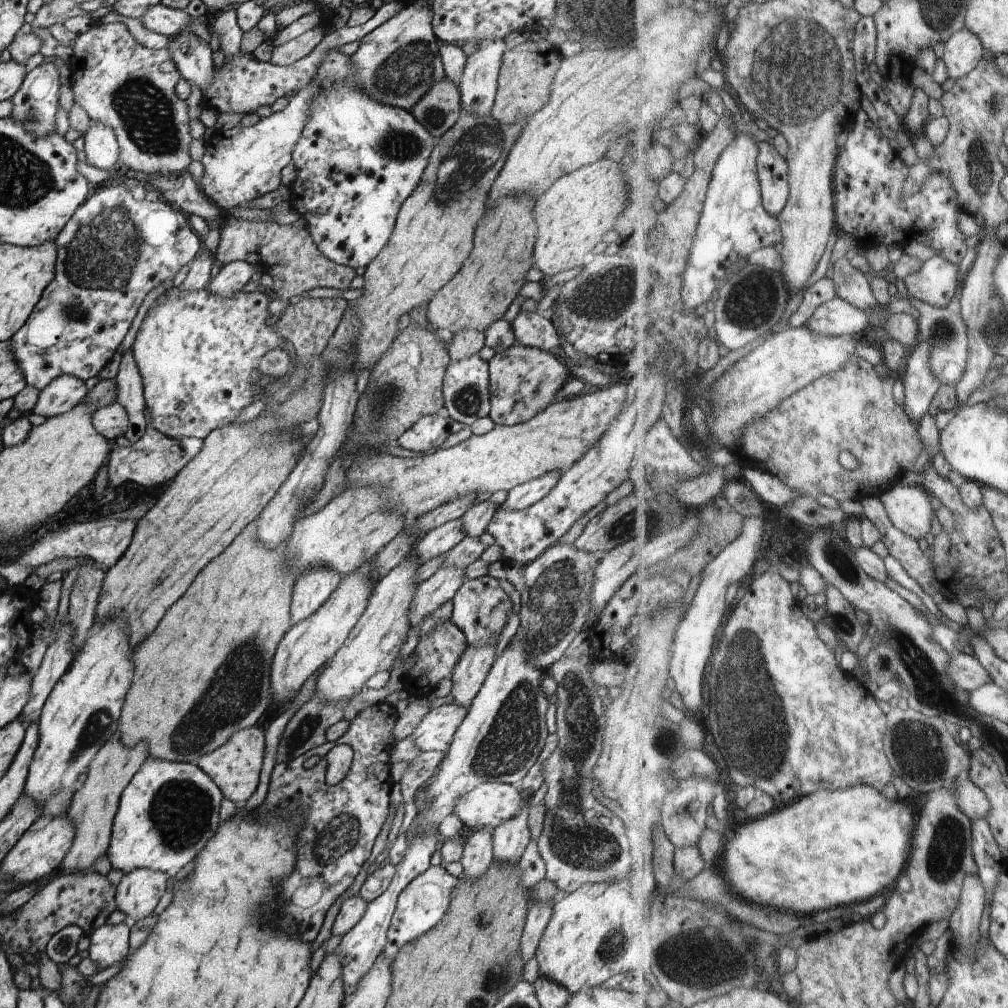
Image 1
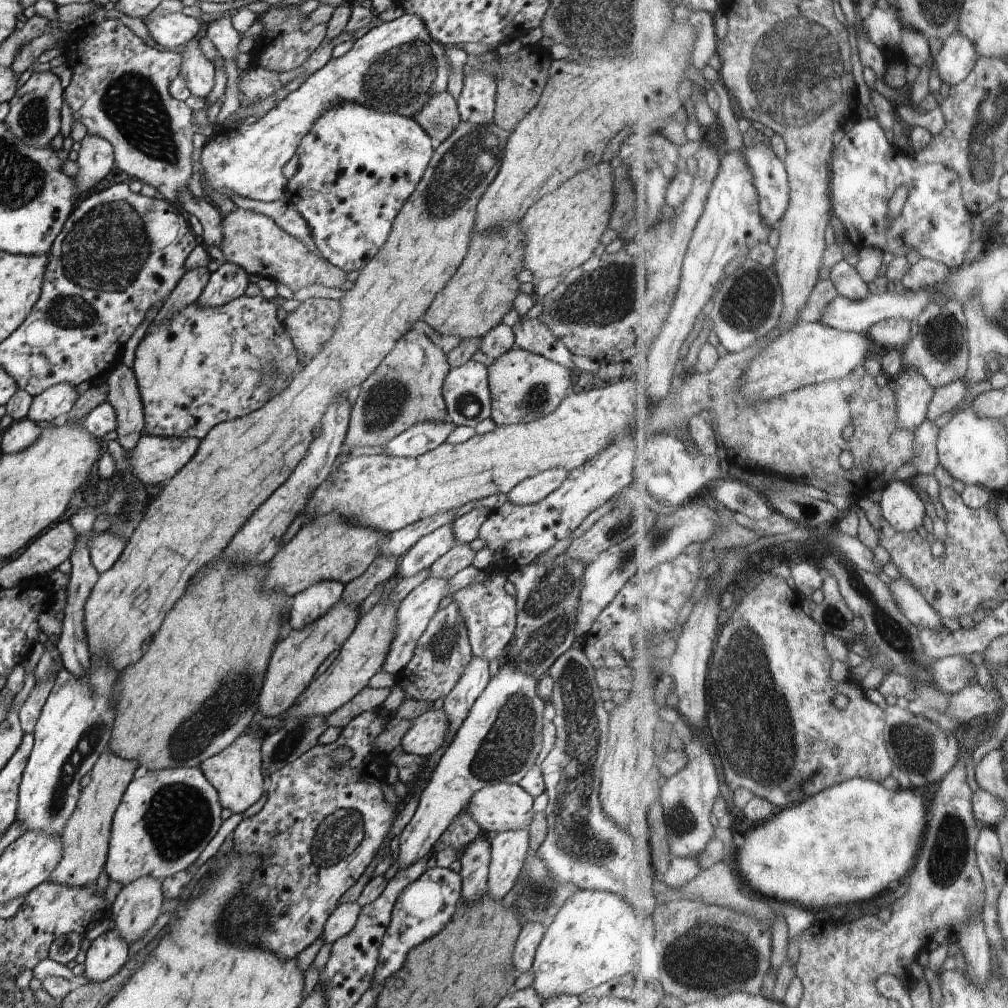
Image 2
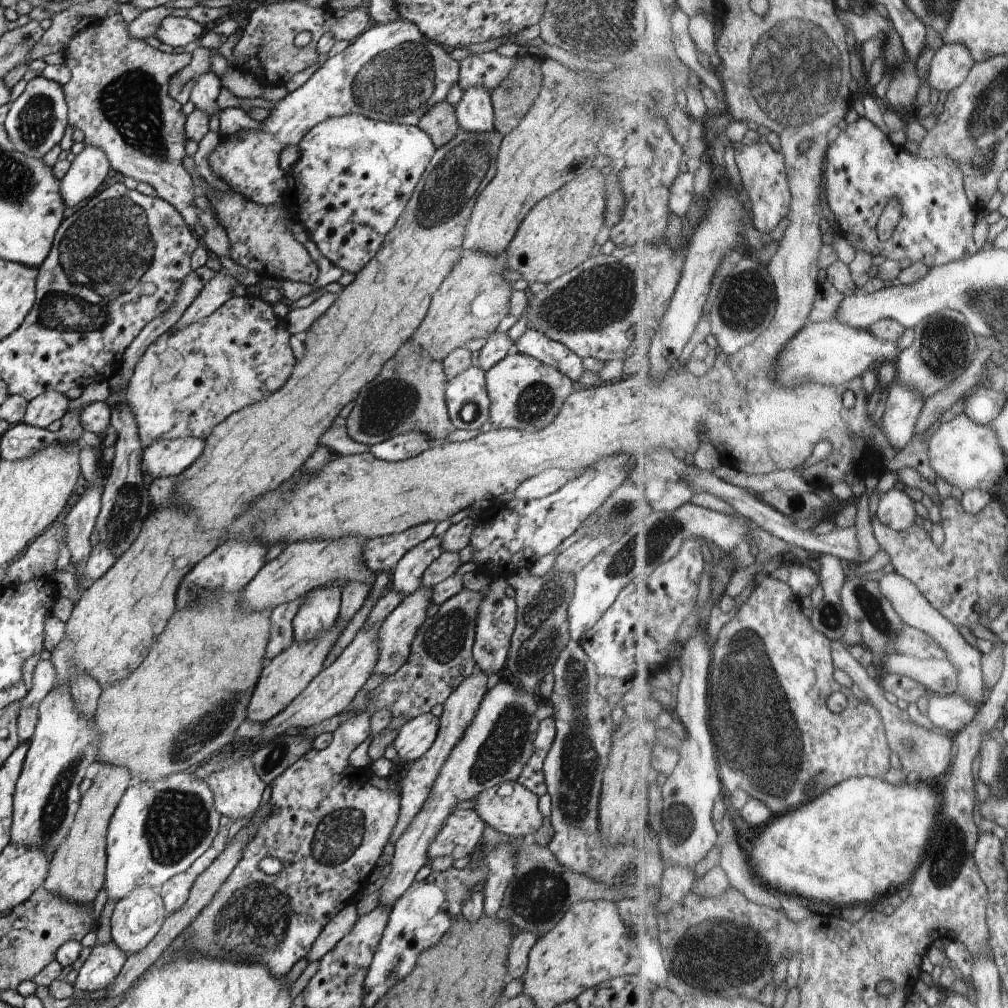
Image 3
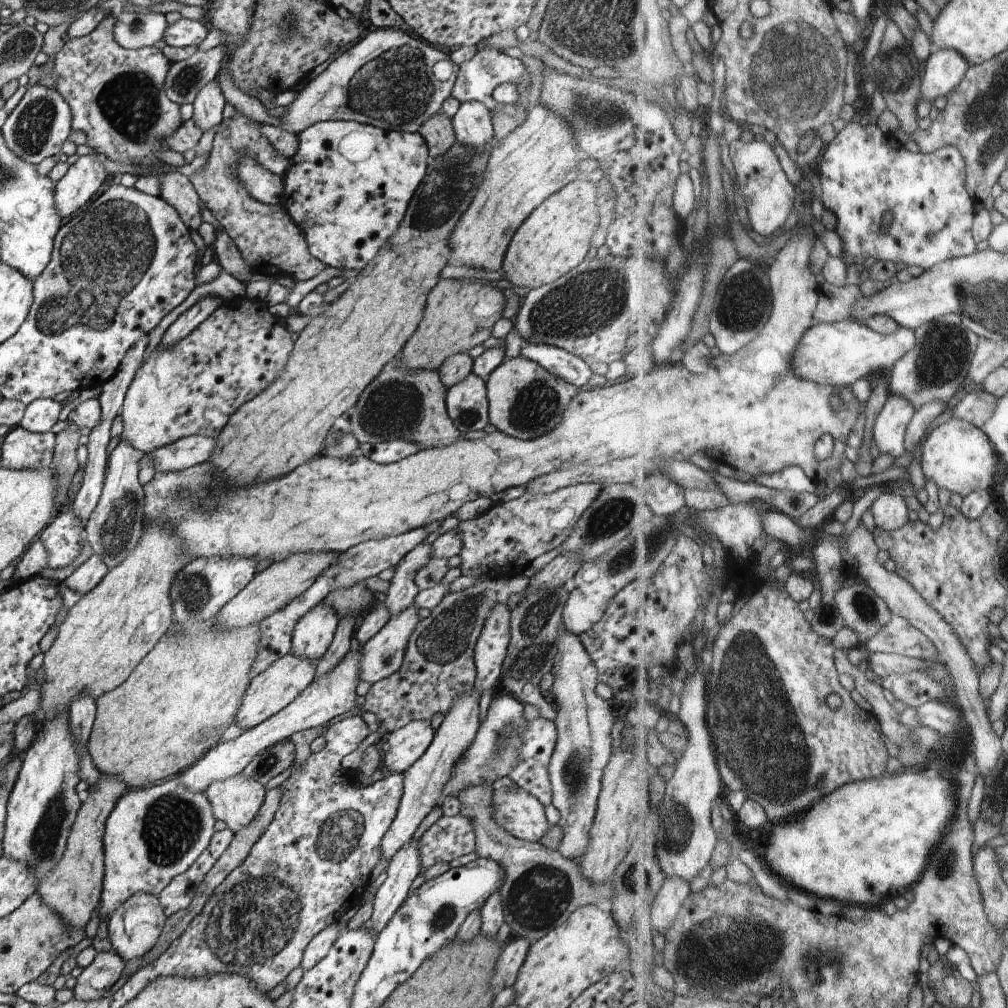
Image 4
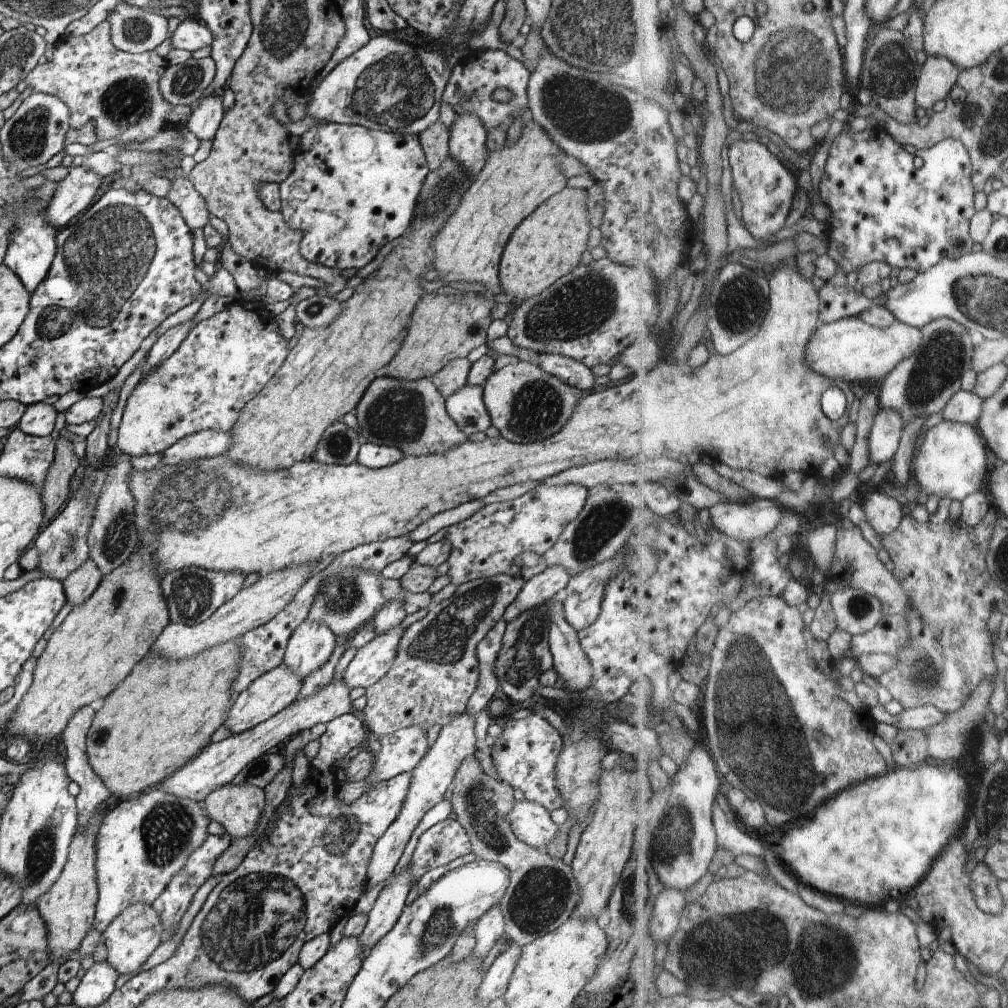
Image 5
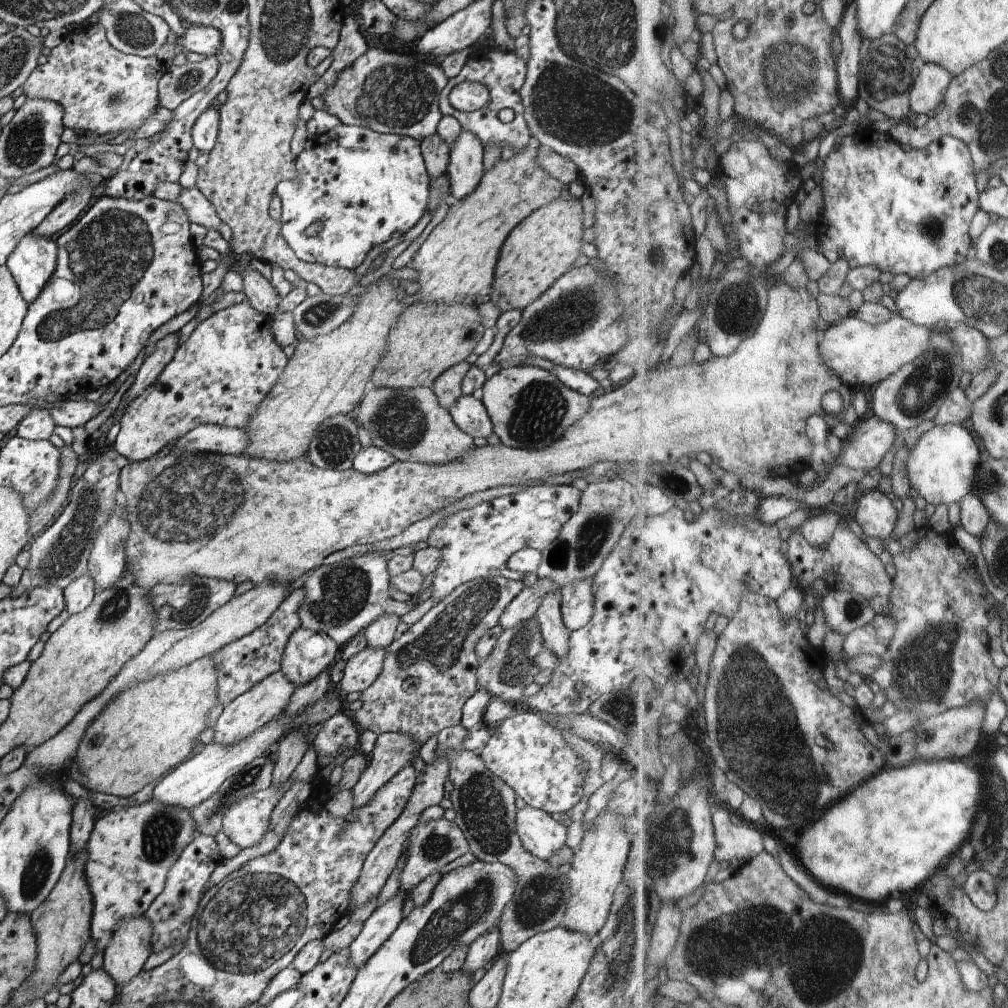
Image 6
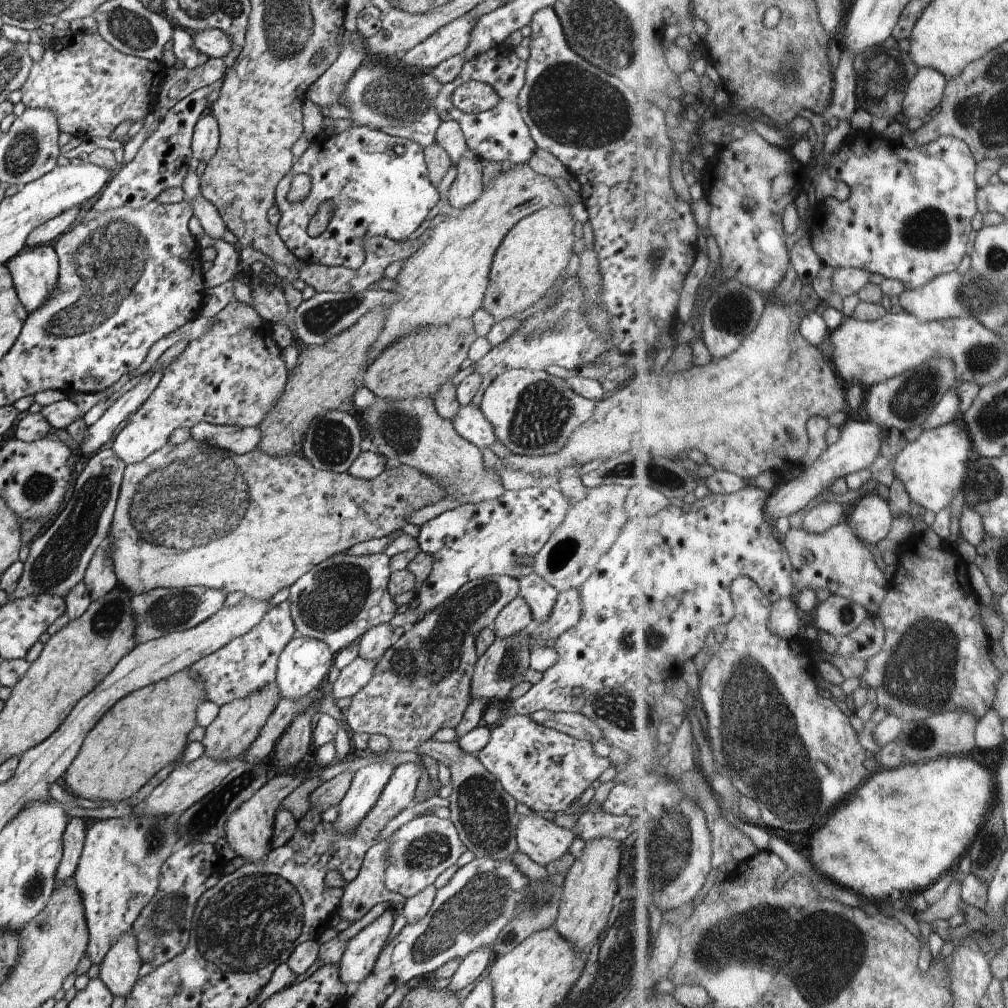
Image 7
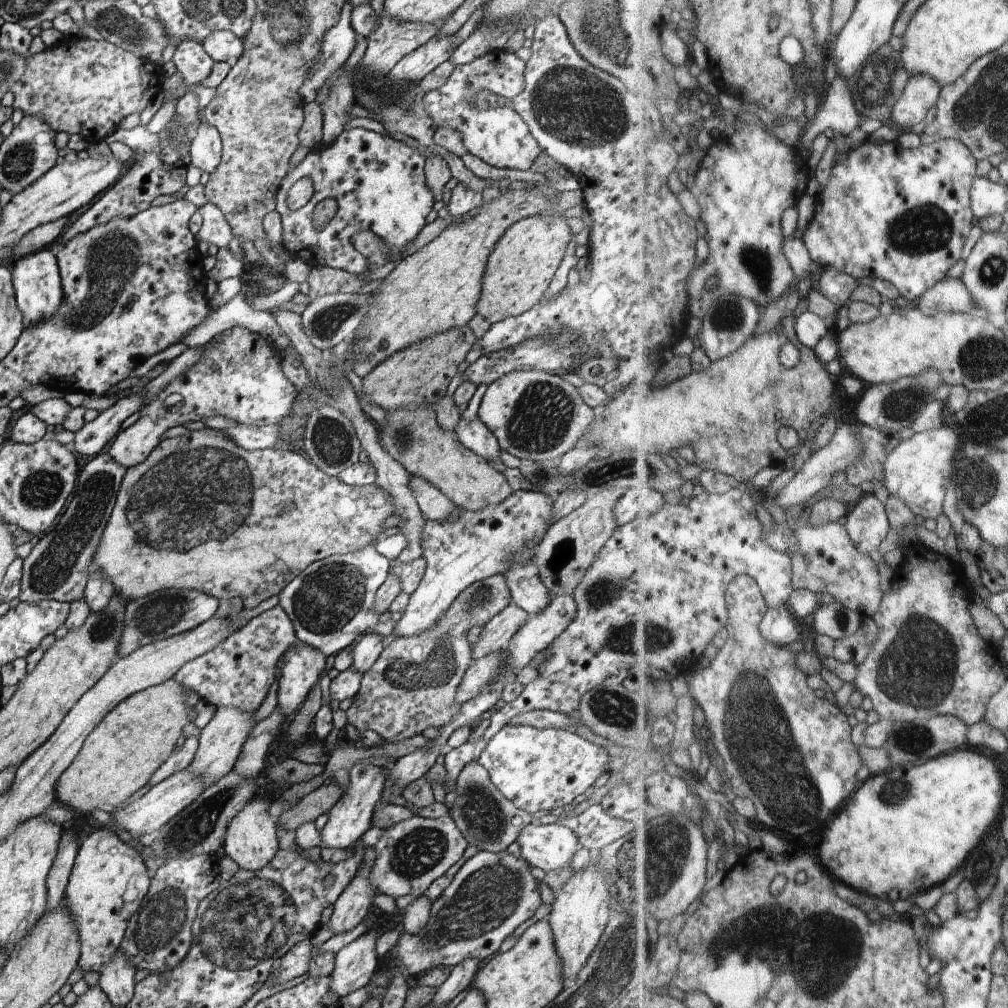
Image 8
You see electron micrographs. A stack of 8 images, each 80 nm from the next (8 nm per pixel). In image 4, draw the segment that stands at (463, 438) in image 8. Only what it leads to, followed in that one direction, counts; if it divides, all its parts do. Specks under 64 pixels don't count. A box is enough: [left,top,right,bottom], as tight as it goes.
[446,373,489,433]

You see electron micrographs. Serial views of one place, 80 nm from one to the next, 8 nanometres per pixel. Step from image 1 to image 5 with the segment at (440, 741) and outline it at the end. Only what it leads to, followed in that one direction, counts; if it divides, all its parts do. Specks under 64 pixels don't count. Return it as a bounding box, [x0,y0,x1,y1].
[366,725,428,788]

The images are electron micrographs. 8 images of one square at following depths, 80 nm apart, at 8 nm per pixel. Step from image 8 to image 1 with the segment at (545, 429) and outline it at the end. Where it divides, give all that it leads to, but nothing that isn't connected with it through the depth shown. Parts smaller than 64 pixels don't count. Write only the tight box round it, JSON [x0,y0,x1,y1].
[489,342,572,425]

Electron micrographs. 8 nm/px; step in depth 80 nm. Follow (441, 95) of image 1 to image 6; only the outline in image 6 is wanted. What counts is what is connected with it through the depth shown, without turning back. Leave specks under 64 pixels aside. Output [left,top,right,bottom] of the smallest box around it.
[420,132,450,179]

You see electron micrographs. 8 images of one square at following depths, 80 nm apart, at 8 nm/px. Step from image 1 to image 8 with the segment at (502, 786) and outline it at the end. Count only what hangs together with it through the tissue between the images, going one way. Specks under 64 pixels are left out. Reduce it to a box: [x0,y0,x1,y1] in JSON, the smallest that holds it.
[517,819,580,873]

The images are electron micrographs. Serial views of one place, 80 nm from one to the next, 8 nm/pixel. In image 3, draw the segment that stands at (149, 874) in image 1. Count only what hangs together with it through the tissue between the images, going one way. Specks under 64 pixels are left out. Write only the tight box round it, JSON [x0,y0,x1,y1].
[111,887,167,956]

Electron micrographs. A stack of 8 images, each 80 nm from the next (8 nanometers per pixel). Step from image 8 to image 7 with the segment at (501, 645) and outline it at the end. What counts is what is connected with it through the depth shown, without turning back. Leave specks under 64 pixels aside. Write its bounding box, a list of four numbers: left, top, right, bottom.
[492,595,534,639]

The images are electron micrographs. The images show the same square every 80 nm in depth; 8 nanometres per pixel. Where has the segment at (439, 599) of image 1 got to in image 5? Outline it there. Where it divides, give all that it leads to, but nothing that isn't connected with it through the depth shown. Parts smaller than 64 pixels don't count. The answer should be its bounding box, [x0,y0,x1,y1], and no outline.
[344,625,404,689]

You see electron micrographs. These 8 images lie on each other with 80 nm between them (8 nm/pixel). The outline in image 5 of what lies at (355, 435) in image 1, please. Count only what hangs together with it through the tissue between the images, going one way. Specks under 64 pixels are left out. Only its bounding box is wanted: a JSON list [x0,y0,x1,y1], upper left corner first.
[356,375,468,456]

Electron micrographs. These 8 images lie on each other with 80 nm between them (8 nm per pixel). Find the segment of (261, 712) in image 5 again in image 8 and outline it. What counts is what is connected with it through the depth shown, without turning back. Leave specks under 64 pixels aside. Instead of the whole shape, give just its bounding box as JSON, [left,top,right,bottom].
[188,707,256,786]

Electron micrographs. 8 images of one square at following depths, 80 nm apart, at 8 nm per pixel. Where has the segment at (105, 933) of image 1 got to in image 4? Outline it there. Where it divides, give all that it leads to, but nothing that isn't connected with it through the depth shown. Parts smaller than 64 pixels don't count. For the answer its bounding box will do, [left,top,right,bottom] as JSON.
[73,950,124,1001]

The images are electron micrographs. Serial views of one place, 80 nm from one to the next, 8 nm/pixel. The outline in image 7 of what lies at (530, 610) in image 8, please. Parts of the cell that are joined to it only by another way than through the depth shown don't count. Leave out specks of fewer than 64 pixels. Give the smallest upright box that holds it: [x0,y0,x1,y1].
[519,572,559,623]

